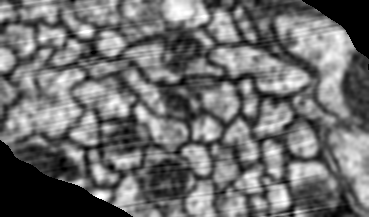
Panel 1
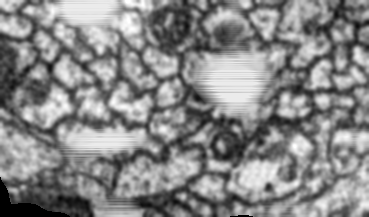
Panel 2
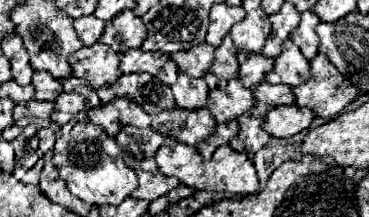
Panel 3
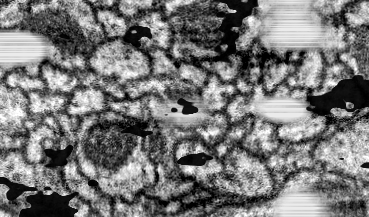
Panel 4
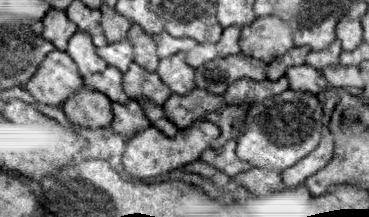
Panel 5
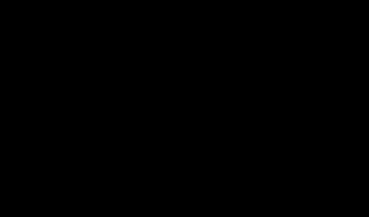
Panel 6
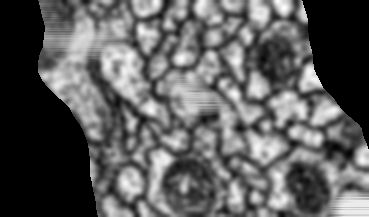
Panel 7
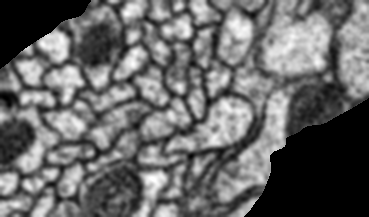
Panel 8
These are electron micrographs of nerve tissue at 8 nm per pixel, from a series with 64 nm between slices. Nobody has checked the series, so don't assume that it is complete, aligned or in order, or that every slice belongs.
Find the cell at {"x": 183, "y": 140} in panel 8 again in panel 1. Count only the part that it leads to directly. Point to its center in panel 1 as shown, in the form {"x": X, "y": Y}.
{"x": 273, "y": 76}

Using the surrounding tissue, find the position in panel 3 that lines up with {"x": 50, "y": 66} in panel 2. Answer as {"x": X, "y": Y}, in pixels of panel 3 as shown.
{"x": 310, "y": 59}

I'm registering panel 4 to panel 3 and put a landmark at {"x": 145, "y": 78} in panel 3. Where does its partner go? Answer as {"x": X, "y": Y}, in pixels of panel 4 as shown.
{"x": 174, "y": 80}

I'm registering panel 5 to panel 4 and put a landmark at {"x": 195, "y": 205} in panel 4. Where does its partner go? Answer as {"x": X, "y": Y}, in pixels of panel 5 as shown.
{"x": 198, "y": 179}

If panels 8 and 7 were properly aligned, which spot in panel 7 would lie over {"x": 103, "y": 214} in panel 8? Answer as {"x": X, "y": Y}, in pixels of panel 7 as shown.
{"x": 191, "y": 208}

